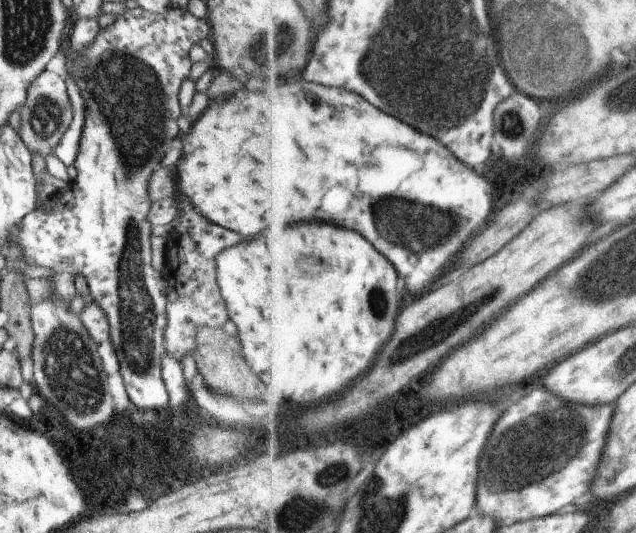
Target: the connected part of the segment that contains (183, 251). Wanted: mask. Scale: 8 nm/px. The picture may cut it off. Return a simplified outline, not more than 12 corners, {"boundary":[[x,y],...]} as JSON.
{"boundary":[[193,208],[168,237],[165,351],[228,319],[214,257],[244,239]]}

